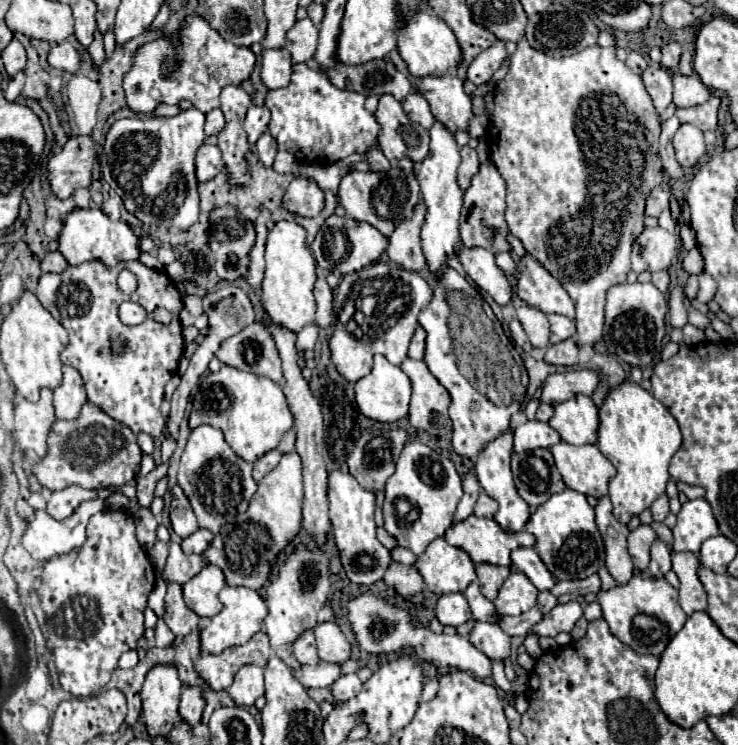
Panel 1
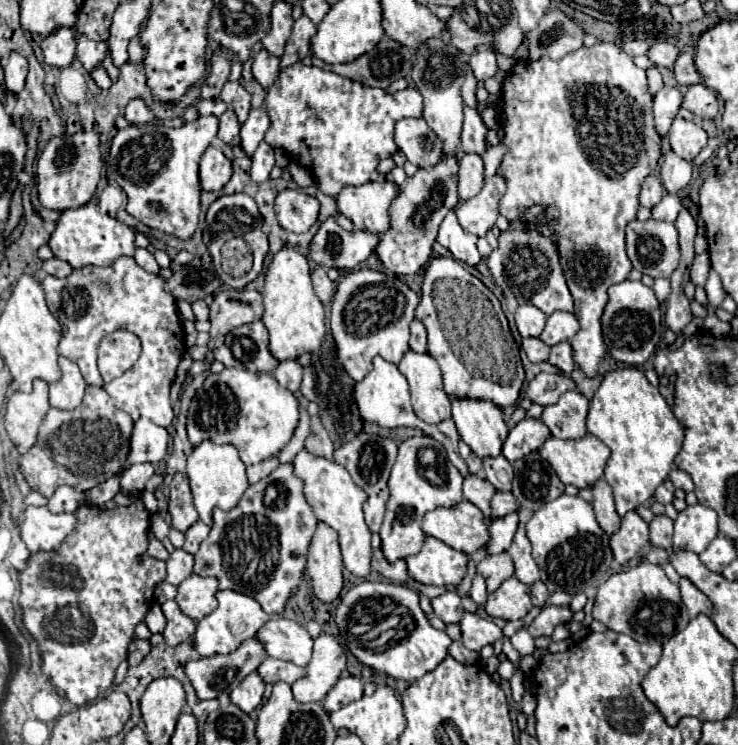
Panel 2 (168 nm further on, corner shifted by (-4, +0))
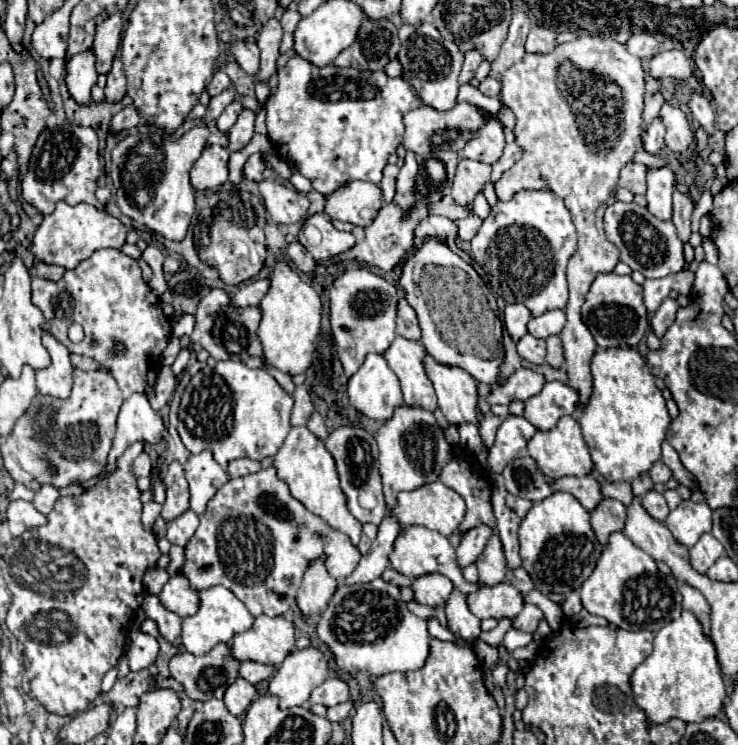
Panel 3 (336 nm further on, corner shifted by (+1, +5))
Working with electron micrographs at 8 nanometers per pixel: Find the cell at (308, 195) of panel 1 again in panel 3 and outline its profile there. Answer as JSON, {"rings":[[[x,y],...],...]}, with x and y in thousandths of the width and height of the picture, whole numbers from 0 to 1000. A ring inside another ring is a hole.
{"rings":[[[358,240],[352,243],[352,259],[358,264],[360,283],[371,299],[407,299],[417,291],[417,267],[412,259],[401,256],[393,248],[385,248],[379,243]]]}

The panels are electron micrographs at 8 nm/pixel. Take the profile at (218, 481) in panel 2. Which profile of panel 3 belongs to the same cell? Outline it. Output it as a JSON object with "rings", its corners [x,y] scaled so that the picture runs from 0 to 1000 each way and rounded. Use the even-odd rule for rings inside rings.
{"rings":[[[285,605],[257,611],[252,624],[252,646],[257,651],[257,683],[268,691],[279,683],[279,675],[293,664],[293,659],[312,646],[306,630],[290,619]]]}

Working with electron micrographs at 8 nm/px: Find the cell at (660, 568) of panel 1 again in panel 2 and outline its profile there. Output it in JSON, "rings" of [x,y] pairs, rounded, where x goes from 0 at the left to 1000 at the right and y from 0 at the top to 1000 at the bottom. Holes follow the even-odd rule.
{"rings":[[[890,690],[879,703],[879,722],[882,730],[890,736],[907,736],[912,719],[912,698],[901,690]]]}

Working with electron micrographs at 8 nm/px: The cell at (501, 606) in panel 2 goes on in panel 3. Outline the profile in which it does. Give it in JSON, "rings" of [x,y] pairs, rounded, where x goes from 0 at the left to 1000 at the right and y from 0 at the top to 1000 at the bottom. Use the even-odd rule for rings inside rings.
{"rings":[[[688,780],[675,783],[669,788],[650,788],[648,793],[634,799],[637,820],[650,831],[683,831],[699,828],[710,815],[707,796]]]}

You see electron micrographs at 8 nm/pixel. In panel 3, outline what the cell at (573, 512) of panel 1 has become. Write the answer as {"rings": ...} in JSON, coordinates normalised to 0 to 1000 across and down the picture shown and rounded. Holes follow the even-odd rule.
{"rings":[[[753,659],[734,670],[734,675],[724,675],[707,697],[702,718],[707,761],[721,774],[724,788],[737,799],[772,799],[775,793],[786,793],[789,783],[799,774],[799,766],[805,766],[810,745],[816,745],[816,732],[799,707],[799,689],[780,667],[764,659]]]}

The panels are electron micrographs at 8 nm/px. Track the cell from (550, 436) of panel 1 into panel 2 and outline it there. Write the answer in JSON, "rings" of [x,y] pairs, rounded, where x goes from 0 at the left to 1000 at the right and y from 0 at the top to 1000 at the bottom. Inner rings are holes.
{"rings":[[[709,561],[698,574],[690,577],[690,585],[682,593],[679,609],[690,620],[698,620],[698,617],[714,612],[717,607],[730,604],[744,585],[747,585],[747,580],[733,564]]]}

